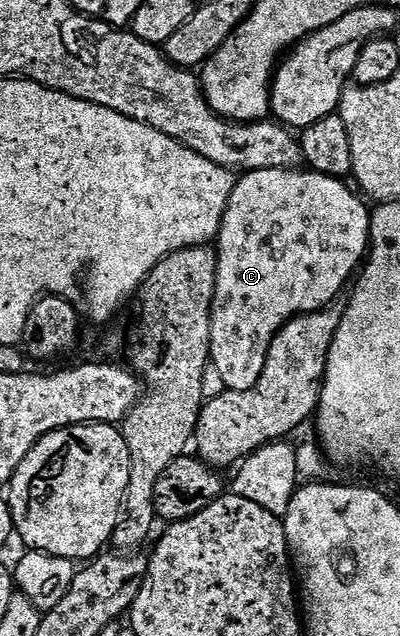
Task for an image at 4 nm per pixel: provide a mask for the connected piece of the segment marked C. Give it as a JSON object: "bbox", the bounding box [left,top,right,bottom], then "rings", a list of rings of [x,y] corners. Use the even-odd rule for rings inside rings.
{"bbox":[209,168,371,391],"rings":[[[292,168],[255,170],[254,172],[244,173],[238,179],[235,190],[231,194],[231,202],[227,206],[225,217],[221,223],[221,231],[217,233],[215,241],[217,281],[215,282],[213,317],[211,318],[211,342],[209,343],[211,366],[215,370],[219,370],[219,378],[223,378],[228,391],[251,390],[255,386],[255,382],[259,382],[259,374],[263,374],[263,366],[267,362],[267,350],[284,324],[297,316],[302,316],[308,312],[318,312],[320,308],[327,307],[335,297],[346,291],[347,285],[354,279],[358,269],[362,267],[369,251],[369,218],[371,212],[368,207],[365,209],[366,201],[352,188],[353,193],[347,185],[348,183],[345,180],[337,180],[333,176],[324,176],[312,170],[294,170]]]}

